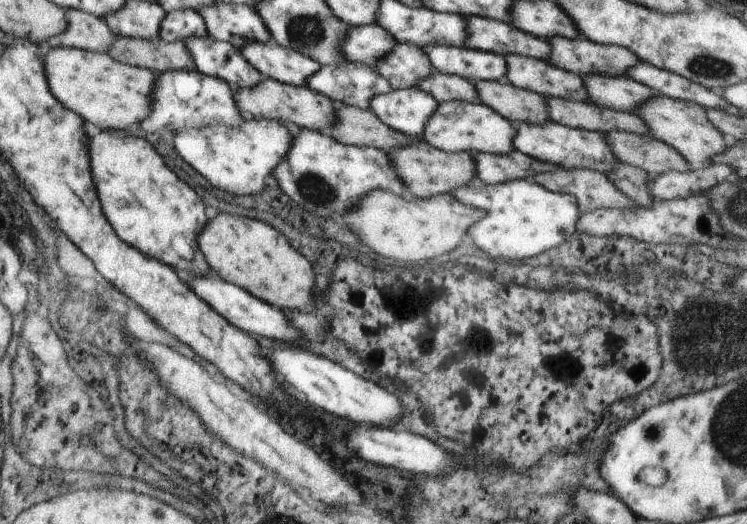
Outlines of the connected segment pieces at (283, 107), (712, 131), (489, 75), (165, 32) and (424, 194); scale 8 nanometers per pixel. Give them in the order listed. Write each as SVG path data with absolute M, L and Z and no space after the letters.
M263 78L250 90L237 90L234 100L244 117L256 120L275 120L292 122L300 128L329 132L336 122L336 111L339 107L336 102L322 93L316 92L308 86L294 86L284 84L273 78Z
M657 93L652 98L648 98L642 106L638 106L635 113L644 120L652 137L677 149L689 161L691 170L710 168L714 165L715 159L726 152L731 145L731 141L709 119L708 109L700 104Z
M430 44L423 48L434 70L469 81L507 82L509 65L505 57L482 49L452 48Z
M197 10L169 12L162 24L161 39L168 44L174 44L178 40L187 41L189 38L206 38L207 36L206 19Z
M423 137L410 146L402 146L388 153L390 162L397 169L398 176L405 181L408 196L428 200L434 196L454 192L458 187L469 185L477 177L477 165L474 153L444 152L428 143Z

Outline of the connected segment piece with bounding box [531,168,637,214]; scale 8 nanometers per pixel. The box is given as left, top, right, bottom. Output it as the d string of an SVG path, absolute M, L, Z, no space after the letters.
M559 168L538 174L531 180L551 191L577 197L582 214L600 208L625 210L637 206L636 202L630 200L630 196L626 196L624 192L620 192L605 174L593 170Z

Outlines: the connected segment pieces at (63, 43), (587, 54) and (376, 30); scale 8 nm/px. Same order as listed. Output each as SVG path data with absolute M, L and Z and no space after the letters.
M67 9L70 28L48 42L52 47L74 47L108 54L119 37L105 18L90 12Z
M554 36L554 38L549 38L549 42L550 46L552 46L552 52L550 52L548 61L553 65L561 66L568 72L574 72L574 74L582 76L594 74L594 76L614 76L614 78L626 77L626 72L630 72L630 68L634 68L641 61L634 52L630 52L629 48L600 44L586 38L580 40Z
M378 23L350 27L346 38L340 42L340 50L346 61L375 67L380 58L392 54L399 42Z

